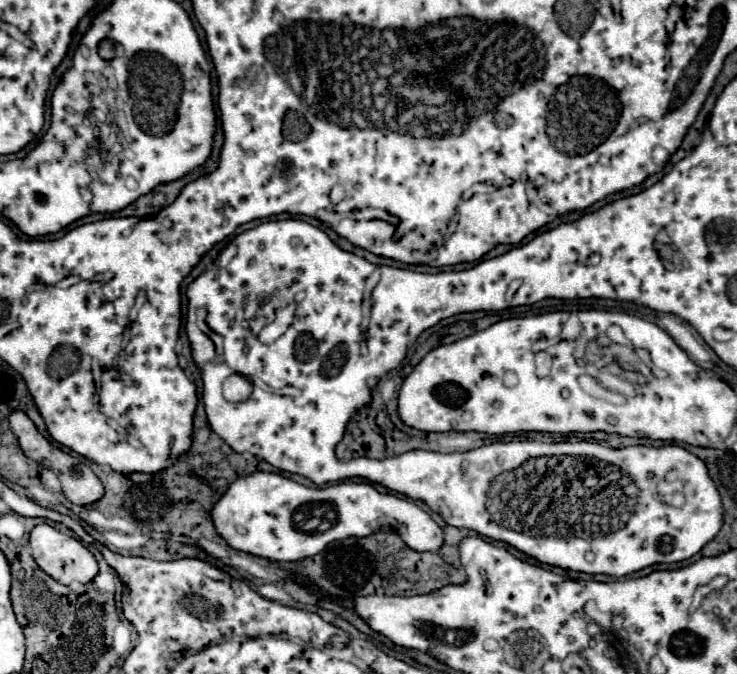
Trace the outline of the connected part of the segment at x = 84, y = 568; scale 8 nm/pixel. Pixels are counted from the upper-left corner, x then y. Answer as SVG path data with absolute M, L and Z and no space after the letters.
M48 523L36 525L30 531L30 547L32 547L32 557L38 563L38 567L48 573L52 579L60 581L62 585L70 585L74 581L78 583L88 583L94 579L94 575L98 573L98 563L94 559L94 555L74 537L60 533L58 529L54 529Z

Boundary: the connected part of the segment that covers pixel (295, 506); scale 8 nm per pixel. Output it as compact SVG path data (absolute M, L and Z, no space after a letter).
M254 471L248 477L238 477L224 497L212 507L212 521L218 531L218 535L236 551L250 553L256 557L264 557L270 561L294 561L304 559L308 555L320 553L328 543L336 539L346 537L366 537L372 535L378 519L392 519L396 517L396 533L404 539L404 543L410 549L416 551L438 551L442 545L442 529L434 523L434 519L424 513L414 503L406 501L406 498L394 497L394 495L382 495L368 483L338 483L330 487L304 487L288 477L282 477L280 473L266 473L266 471Z

